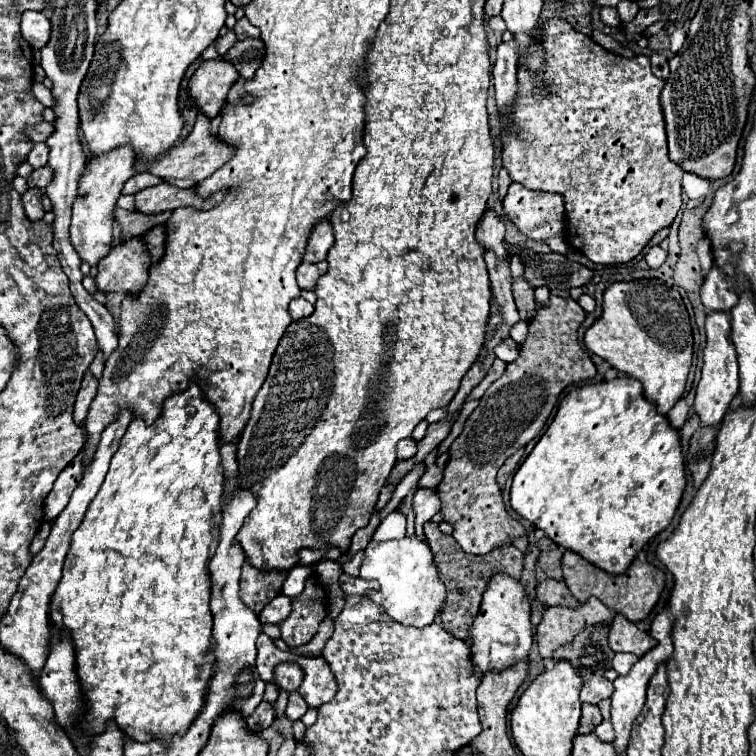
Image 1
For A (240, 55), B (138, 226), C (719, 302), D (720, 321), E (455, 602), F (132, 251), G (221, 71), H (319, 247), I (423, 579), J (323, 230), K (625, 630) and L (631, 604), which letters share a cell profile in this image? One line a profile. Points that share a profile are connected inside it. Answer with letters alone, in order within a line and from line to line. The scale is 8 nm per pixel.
A
B
C
D
E
F
G
H J
I
K
L

